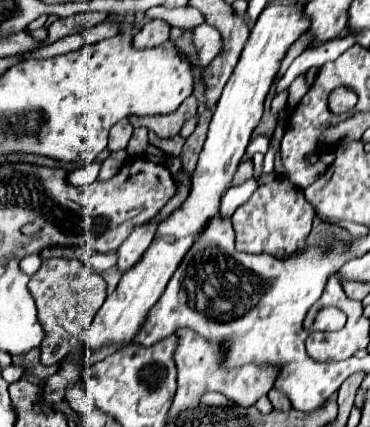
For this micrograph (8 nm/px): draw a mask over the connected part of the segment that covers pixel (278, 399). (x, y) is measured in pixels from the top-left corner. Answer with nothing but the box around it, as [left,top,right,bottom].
[269,390,291,410]

